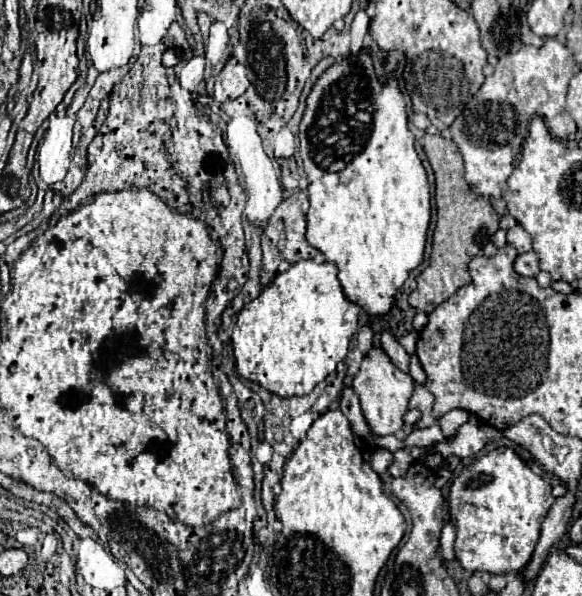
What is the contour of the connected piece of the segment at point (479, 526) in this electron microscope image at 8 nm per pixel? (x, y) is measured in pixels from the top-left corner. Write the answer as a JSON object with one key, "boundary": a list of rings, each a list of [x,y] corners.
{"boundary":[[[495,448],[473,460],[449,490],[449,514],[457,522],[457,560],[469,572],[521,572],[535,552],[543,518],[553,504],[551,484],[535,474],[513,448]]]}

